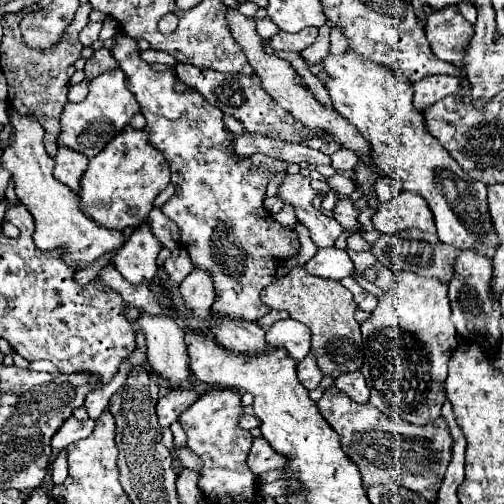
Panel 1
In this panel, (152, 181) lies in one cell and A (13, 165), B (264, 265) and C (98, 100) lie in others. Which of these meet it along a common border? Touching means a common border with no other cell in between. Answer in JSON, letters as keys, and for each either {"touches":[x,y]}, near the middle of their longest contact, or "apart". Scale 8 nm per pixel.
{"A":{"touches":[94,219]},"B":{"touches":[161,151]},"C":{"touches":[109,141]}}

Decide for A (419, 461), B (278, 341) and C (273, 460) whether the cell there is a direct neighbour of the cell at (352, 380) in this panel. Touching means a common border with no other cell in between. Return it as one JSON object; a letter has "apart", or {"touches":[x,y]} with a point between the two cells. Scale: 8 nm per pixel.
{"A":{"touches":[349,396]},"B":"apart","C":"apart"}

